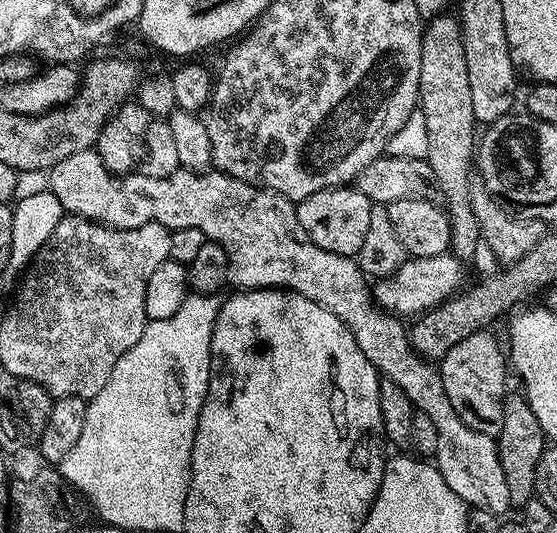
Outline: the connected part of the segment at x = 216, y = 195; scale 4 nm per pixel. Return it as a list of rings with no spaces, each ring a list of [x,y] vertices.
[[[94,149],[76,151],[76,155],[60,159],[60,163],[50,168],[48,177],[49,192],[60,199],[67,214],[86,217],[90,221],[101,221],[114,229],[135,229],[149,221],[158,221],[171,231],[180,227],[196,227],[204,231],[206,240],[224,247],[230,260],[231,286],[238,289],[288,288],[332,311],[332,315],[336,315],[350,328],[360,351],[368,355],[379,374],[392,379],[400,387],[400,391],[408,395],[415,410],[432,419],[436,427],[436,451],[432,454],[432,461],[437,465],[440,475],[444,475],[444,483],[448,483],[448,487],[452,487],[452,491],[456,491],[456,495],[470,509],[483,509],[495,515],[511,512],[508,482],[504,480],[504,467],[500,467],[497,440],[480,431],[472,431],[472,427],[468,427],[468,423],[464,423],[464,419],[456,415],[456,407],[452,407],[452,403],[448,401],[448,391],[444,391],[441,372],[429,360],[415,352],[407,326],[397,316],[387,313],[376,304],[368,279],[354,257],[324,251],[308,239],[307,233],[300,227],[295,202],[288,200],[282,193],[256,188],[255,185],[217,171],[206,171],[199,175],[179,167],[171,177],[153,177],[141,171],[121,177],[110,172],[110,168],[102,161],[102,156]]]

